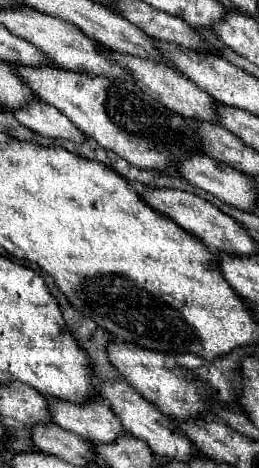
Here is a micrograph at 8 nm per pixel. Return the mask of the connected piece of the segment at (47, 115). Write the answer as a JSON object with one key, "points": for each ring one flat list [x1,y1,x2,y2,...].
{"points":[[32,100,24,108,16,110,16,120,30,128,32,132,46,136,46,138,56,138,56,140,70,140,74,144,86,142,86,136,76,128,72,128,72,122,54,106,48,106,42,100]]}

